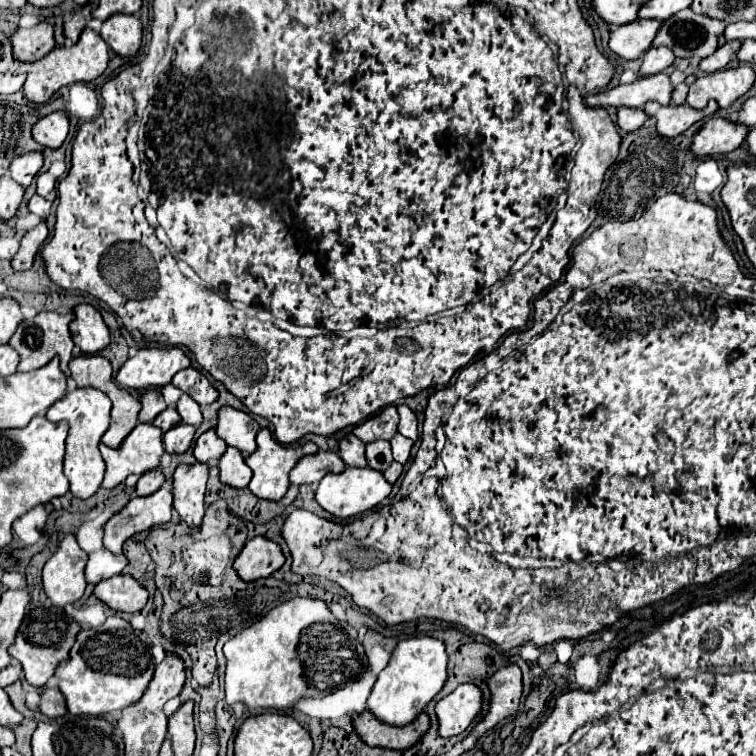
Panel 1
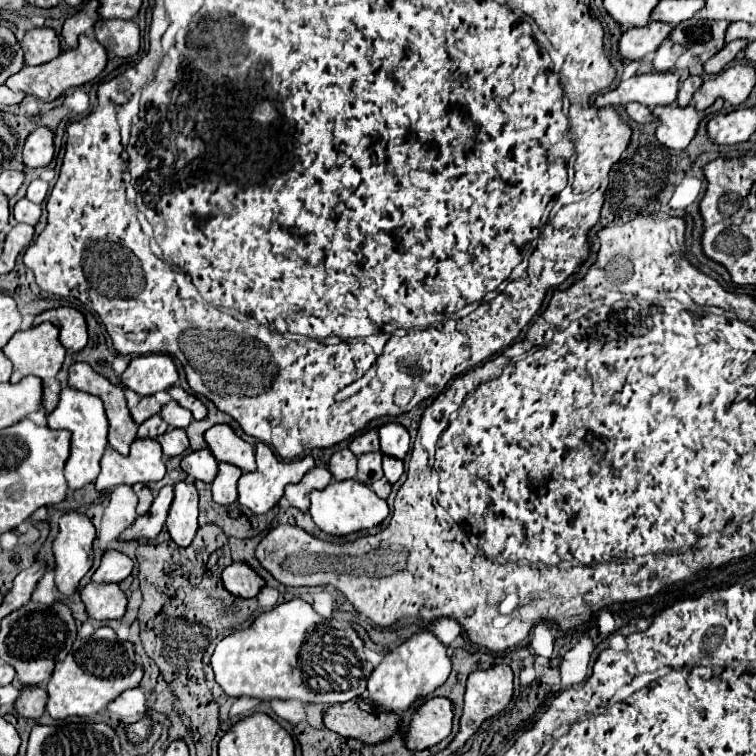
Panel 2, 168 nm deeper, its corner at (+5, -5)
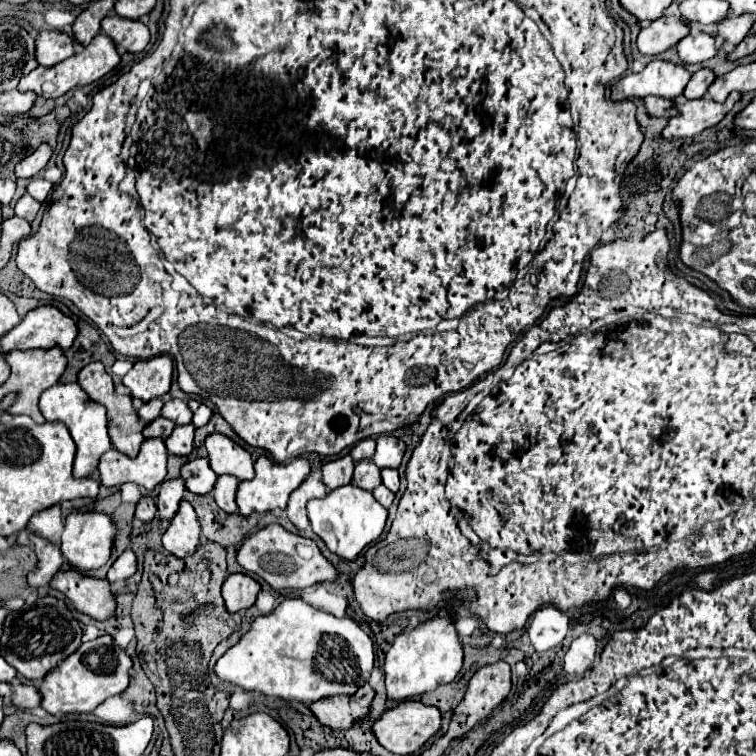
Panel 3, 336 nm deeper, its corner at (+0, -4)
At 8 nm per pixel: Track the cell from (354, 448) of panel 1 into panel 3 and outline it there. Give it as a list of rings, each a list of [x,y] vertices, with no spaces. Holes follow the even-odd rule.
[[[344,455],[344,457],[338,457],[334,461],[324,463],[322,481],[332,491],[336,487],[348,485],[352,481],[352,473],[354,473],[354,459],[350,455]]]

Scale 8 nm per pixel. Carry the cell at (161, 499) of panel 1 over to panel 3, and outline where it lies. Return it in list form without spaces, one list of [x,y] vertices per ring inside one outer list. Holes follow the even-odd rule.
[[[170,479],[170,481],[164,481],[160,487],[162,487],[162,491],[156,499],[158,519],[172,519],[178,511],[182,497],[184,497],[186,485],[182,479]]]

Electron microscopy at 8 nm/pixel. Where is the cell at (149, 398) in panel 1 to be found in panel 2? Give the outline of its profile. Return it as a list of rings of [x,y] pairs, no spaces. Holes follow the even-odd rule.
[[[145,396],[141,398],[141,402],[131,410],[131,416],[135,420],[135,424],[143,424],[147,418],[151,418],[153,414],[159,414],[161,404],[153,398],[153,396]]]

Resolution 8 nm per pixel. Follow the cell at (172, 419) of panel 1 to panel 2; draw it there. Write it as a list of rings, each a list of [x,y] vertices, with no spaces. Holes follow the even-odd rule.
[[[155,414],[153,418],[145,420],[145,422],[139,426],[137,438],[157,438],[157,436],[161,436],[165,430],[167,430],[165,420],[163,420],[159,414]]]

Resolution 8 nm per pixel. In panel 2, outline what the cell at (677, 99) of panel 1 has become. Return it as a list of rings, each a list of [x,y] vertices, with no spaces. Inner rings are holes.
[[[689,76],[689,78],[681,84],[681,88],[679,88],[679,96],[677,96],[679,106],[689,106],[689,104],[691,104],[691,98],[693,98],[695,90],[701,86],[701,82],[703,82],[701,76]]]

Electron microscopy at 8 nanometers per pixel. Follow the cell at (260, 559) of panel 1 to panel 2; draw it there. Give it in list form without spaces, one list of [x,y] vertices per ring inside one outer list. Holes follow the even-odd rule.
[[[235,562],[227,566],[221,574],[221,580],[229,594],[233,594],[235,598],[245,598],[245,600],[255,598],[259,590],[265,586],[265,580],[243,562]]]

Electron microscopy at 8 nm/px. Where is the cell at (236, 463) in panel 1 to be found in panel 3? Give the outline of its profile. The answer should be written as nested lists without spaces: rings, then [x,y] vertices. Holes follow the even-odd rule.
[[[220,475],[216,485],[214,485],[214,499],[218,503],[220,509],[224,509],[226,513],[234,513],[238,511],[236,507],[236,489],[238,489],[238,477],[232,475]]]

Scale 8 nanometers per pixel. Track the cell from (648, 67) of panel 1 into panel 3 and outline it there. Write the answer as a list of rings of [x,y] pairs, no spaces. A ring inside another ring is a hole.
[[[698,31],[698,33],[690,33],[684,39],[678,41],[676,51],[682,63],[702,63],[710,57],[716,55],[716,45],[714,45],[714,37],[710,37],[710,33],[706,31]]]

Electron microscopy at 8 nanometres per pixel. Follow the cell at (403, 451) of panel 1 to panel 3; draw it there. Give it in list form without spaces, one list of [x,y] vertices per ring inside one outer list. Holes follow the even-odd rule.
[[[382,469],[382,483],[390,489],[390,491],[398,491],[400,487],[400,477],[398,477],[398,469]]]

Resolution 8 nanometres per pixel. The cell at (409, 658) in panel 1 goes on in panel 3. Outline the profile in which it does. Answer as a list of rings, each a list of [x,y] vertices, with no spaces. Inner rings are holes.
[[[440,611],[434,619],[420,623],[410,633],[400,633],[392,647],[386,651],[384,673],[386,673],[386,691],[388,699],[400,703],[410,697],[434,691],[438,685],[454,681],[462,667],[462,643],[456,635],[452,621],[446,611]]]

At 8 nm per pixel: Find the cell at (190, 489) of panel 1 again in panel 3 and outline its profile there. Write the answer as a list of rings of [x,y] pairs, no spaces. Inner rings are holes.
[[[184,499],[180,503],[178,513],[172,517],[170,527],[162,535],[162,545],[176,557],[192,555],[198,547],[200,537],[200,525],[196,519],[194,507]]]

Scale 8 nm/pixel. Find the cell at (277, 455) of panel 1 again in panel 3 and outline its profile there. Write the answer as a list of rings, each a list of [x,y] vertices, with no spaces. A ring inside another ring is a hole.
[[[260,455],[254,463],[254,469],[256,469],[256,477],[250,481],[240,481],[240,485],[238,485],[236,503],[238,503],[238,511],[242,515],[266,513],[266,511],[274,511],[276,507],[286,507],[290,493],[308,477],[310,461],[306,457],[298,457],[288,463],[276,463],[268,455]]]

